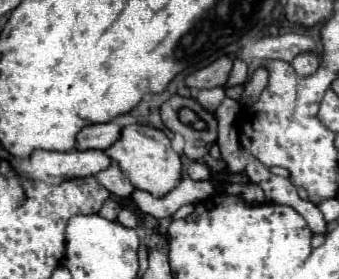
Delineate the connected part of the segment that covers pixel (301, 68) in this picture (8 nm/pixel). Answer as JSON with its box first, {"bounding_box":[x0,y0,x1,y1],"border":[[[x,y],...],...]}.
{"bounding_box":[292,53,320,77],"border":[[[302,53],[292,61],[292,67],[298,73],[298,77],[308,77],[320,67],[320,57],[314,53]]]}

